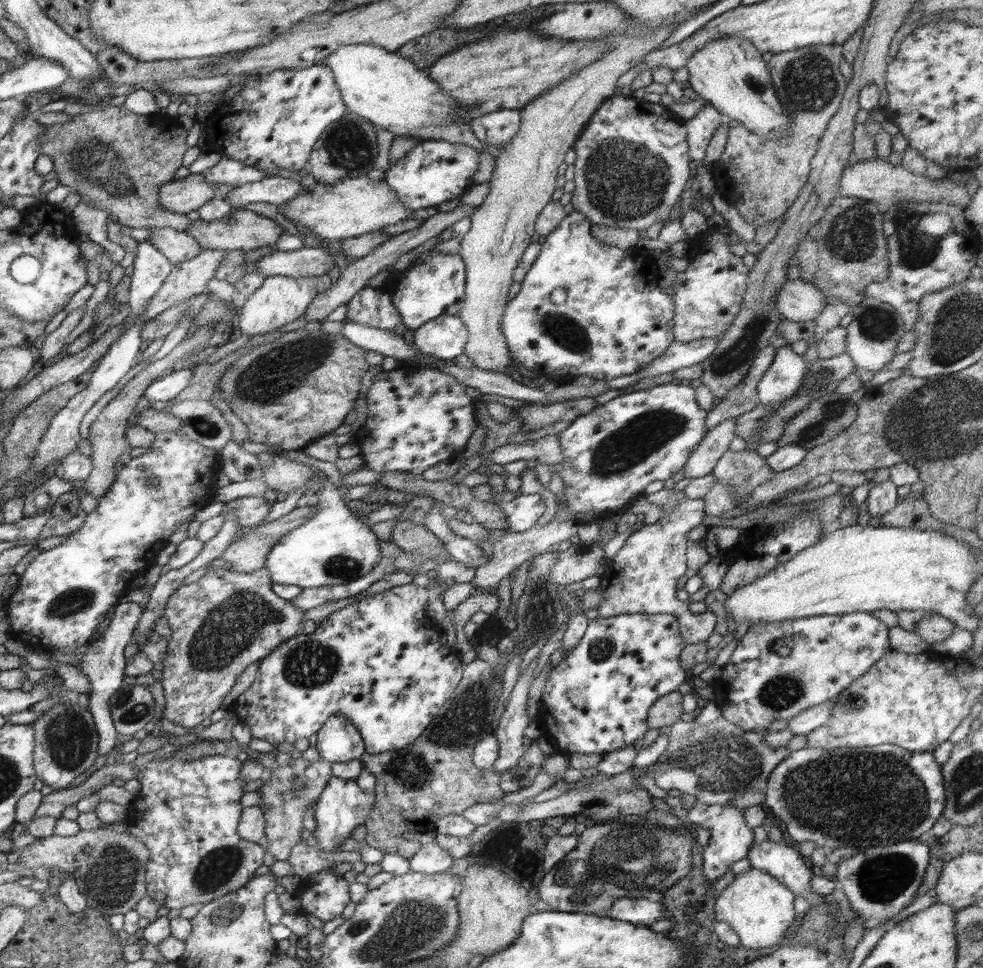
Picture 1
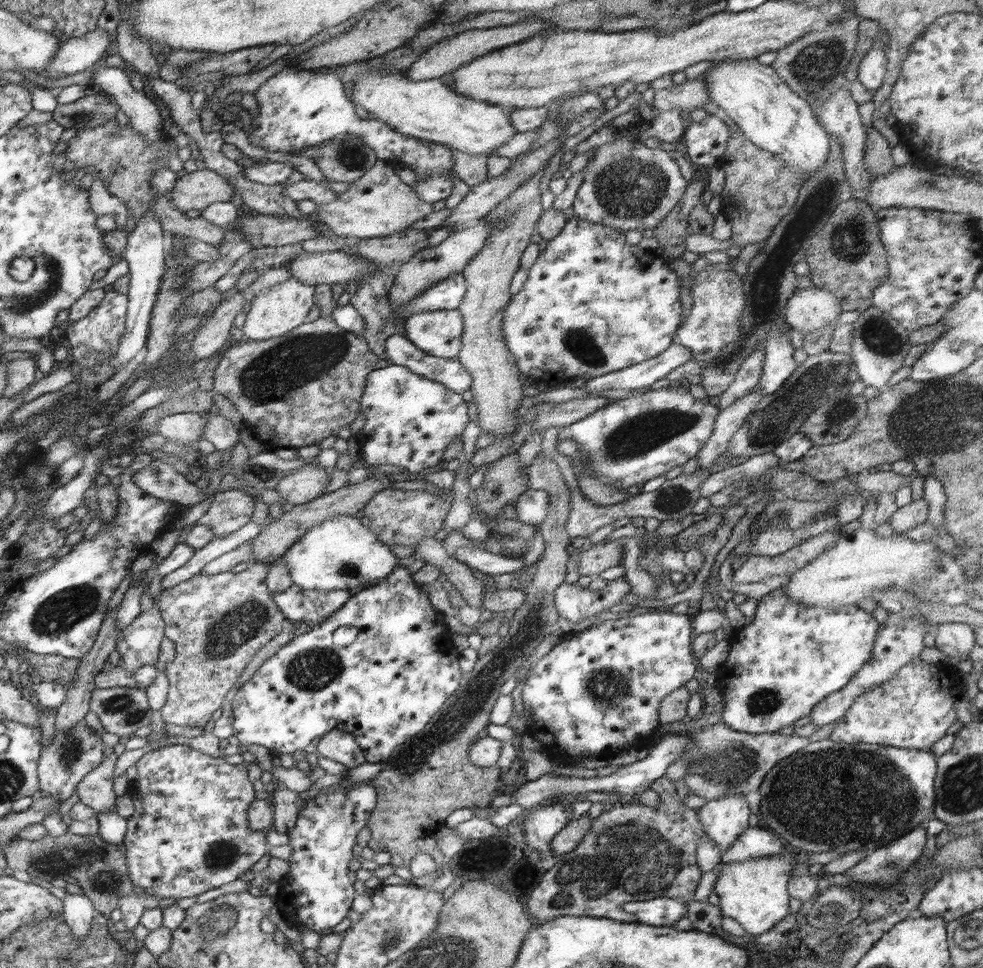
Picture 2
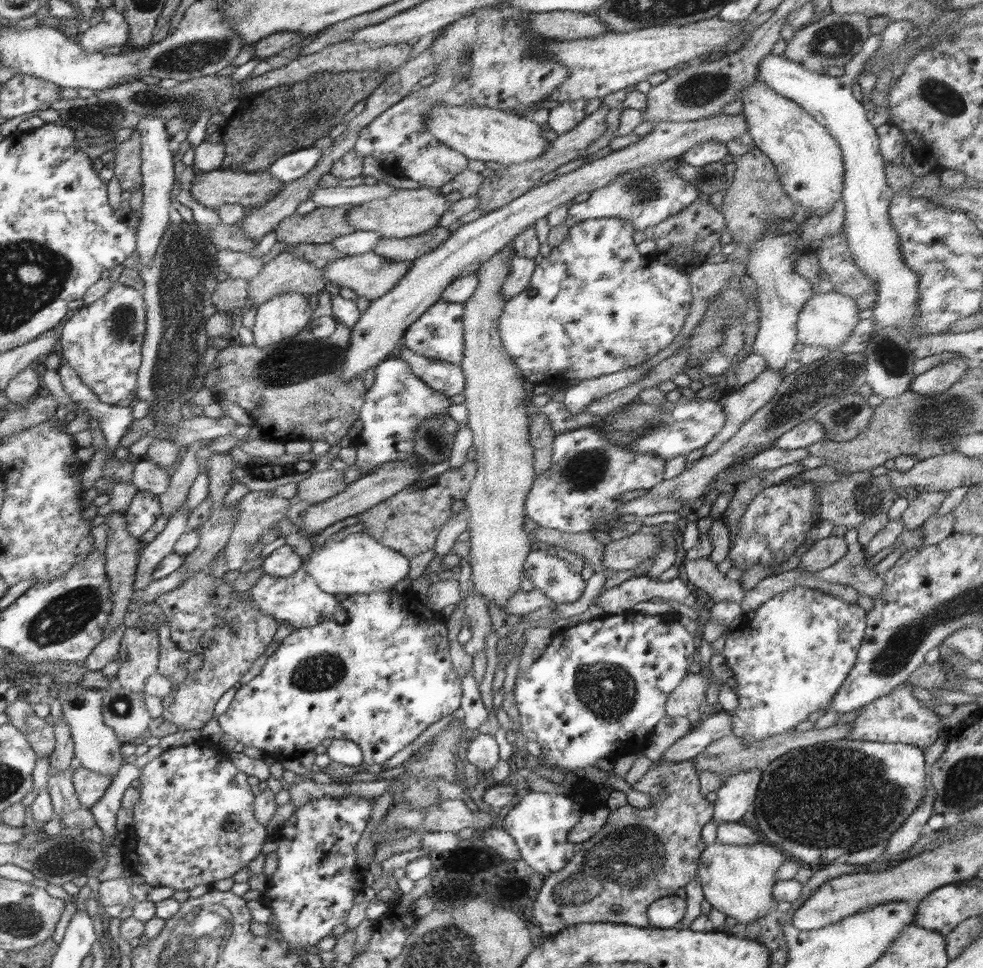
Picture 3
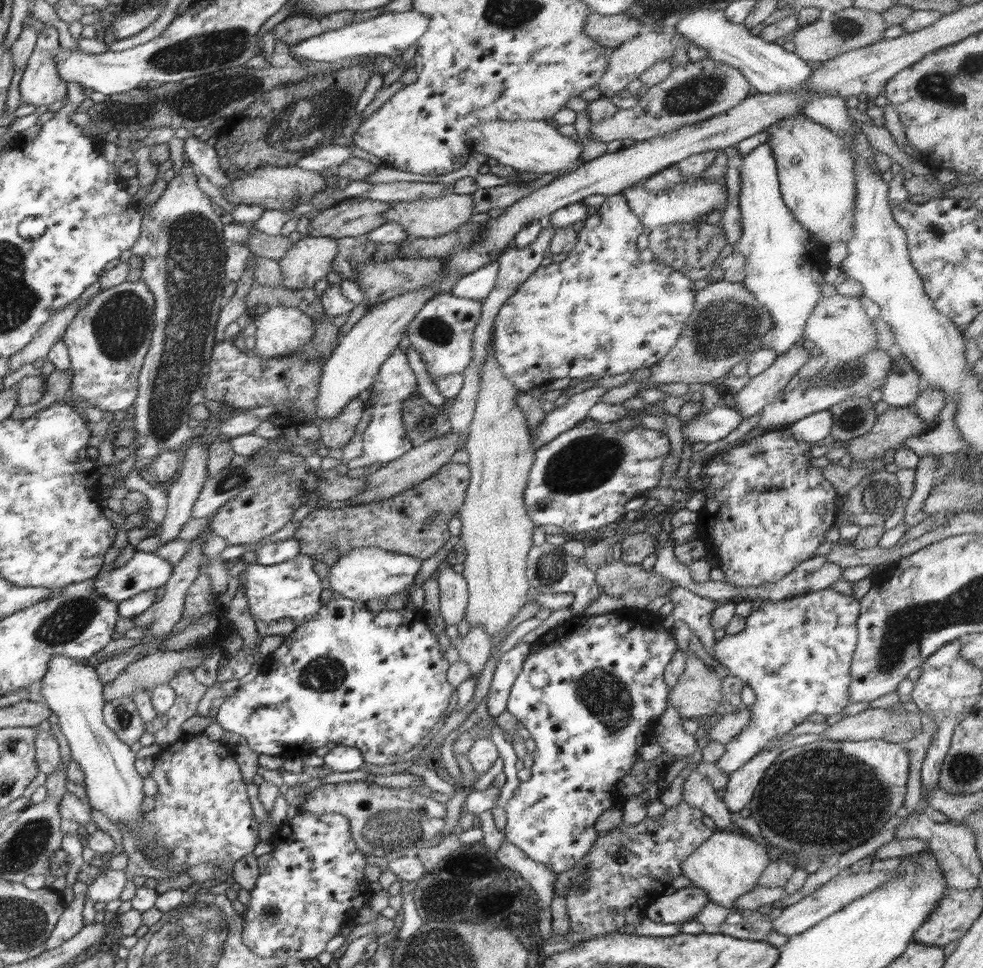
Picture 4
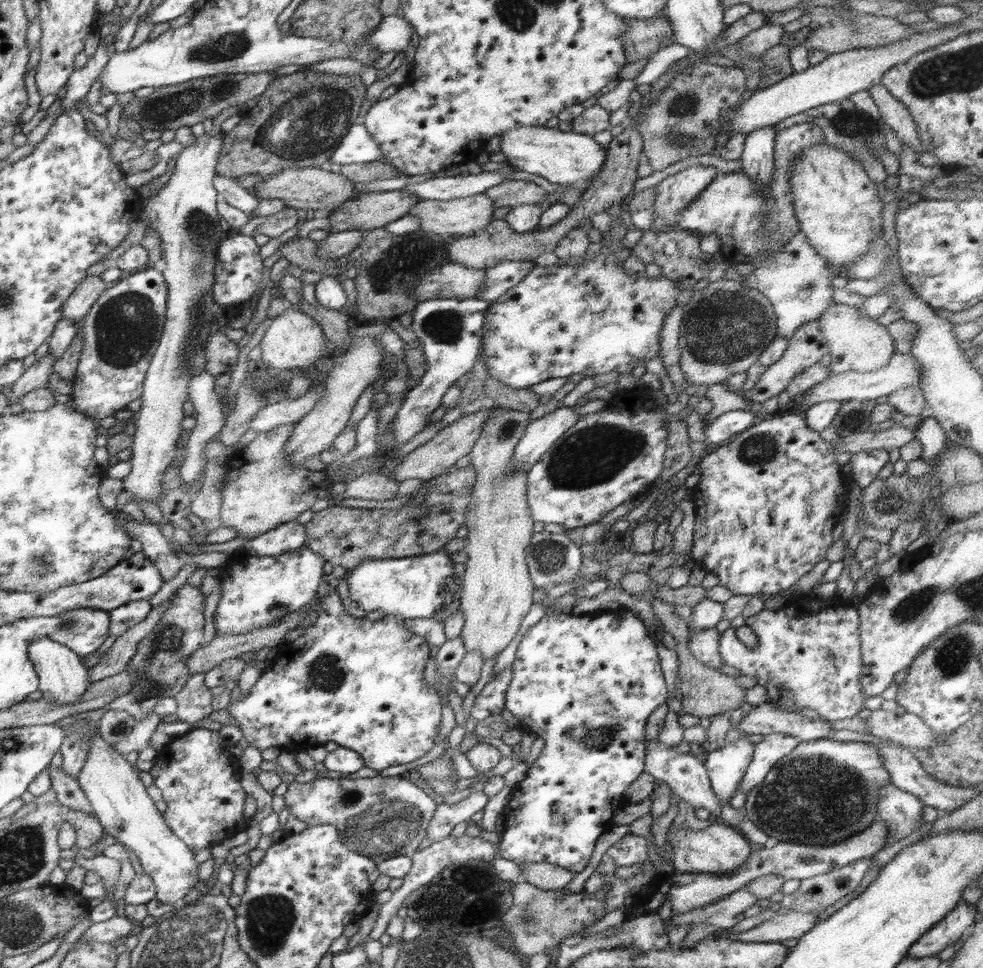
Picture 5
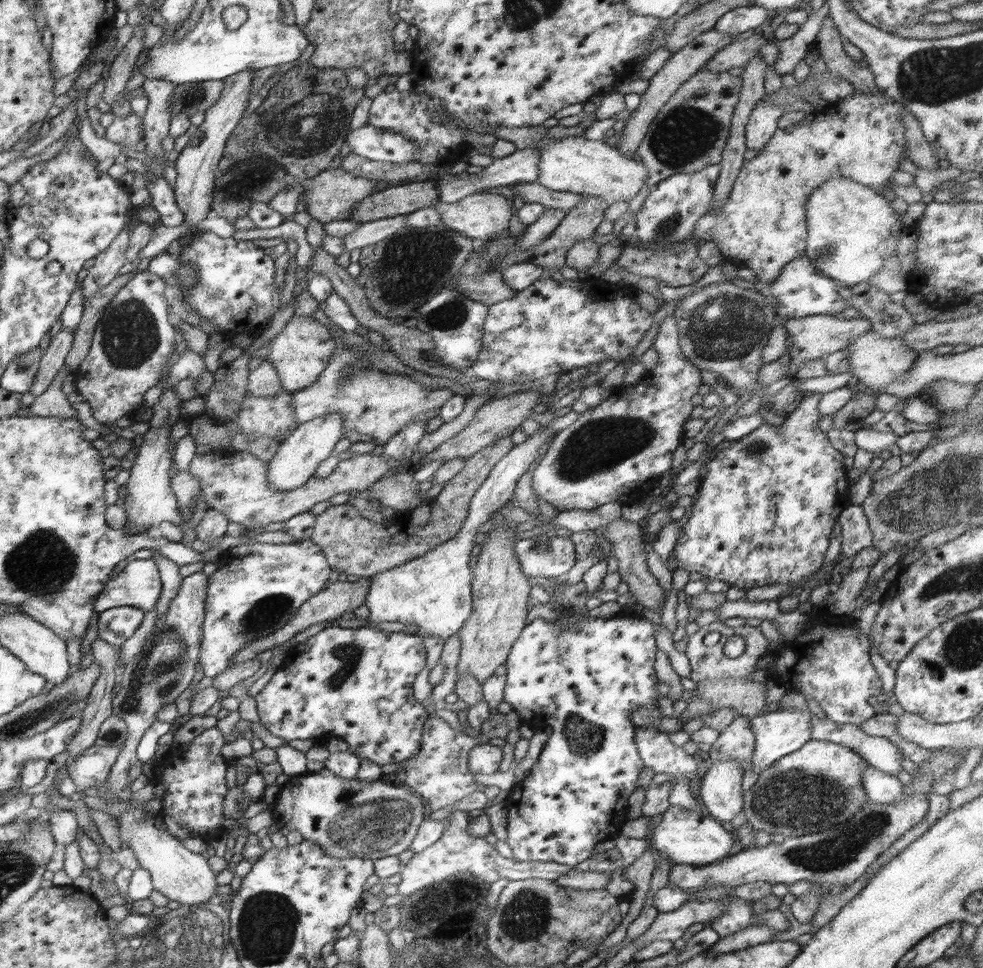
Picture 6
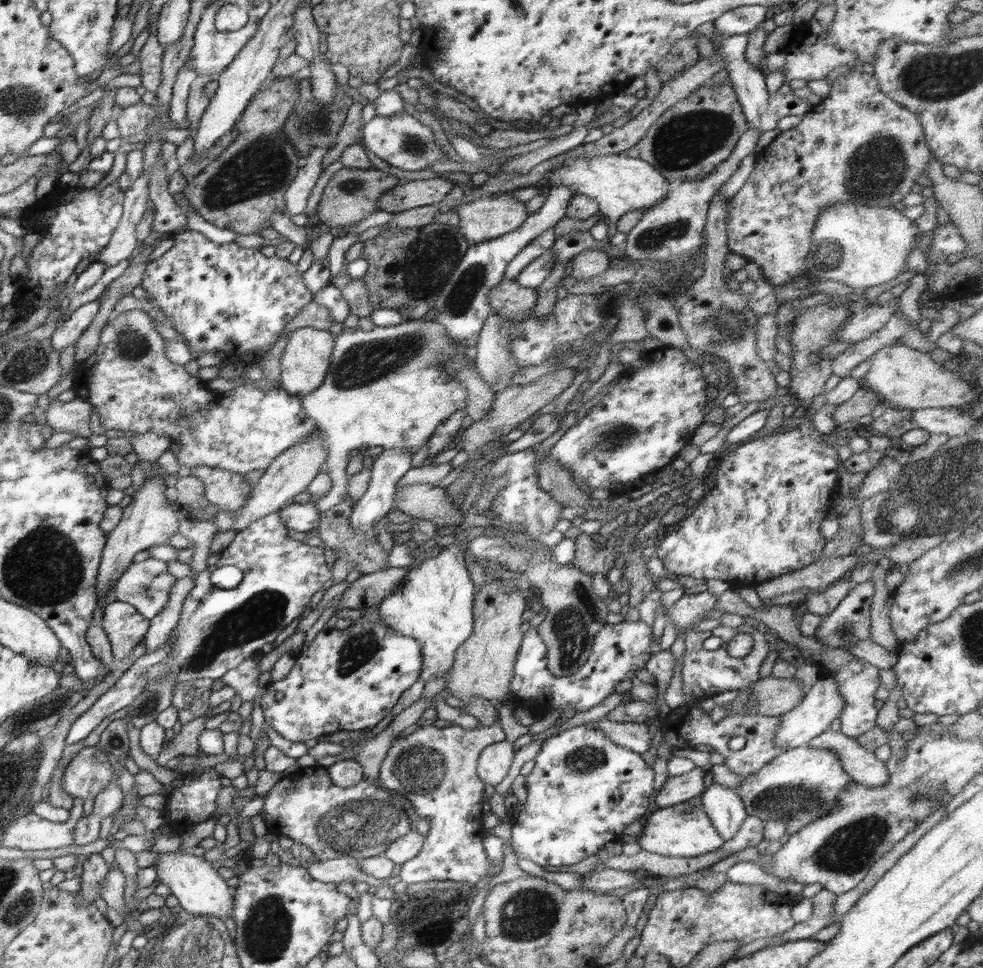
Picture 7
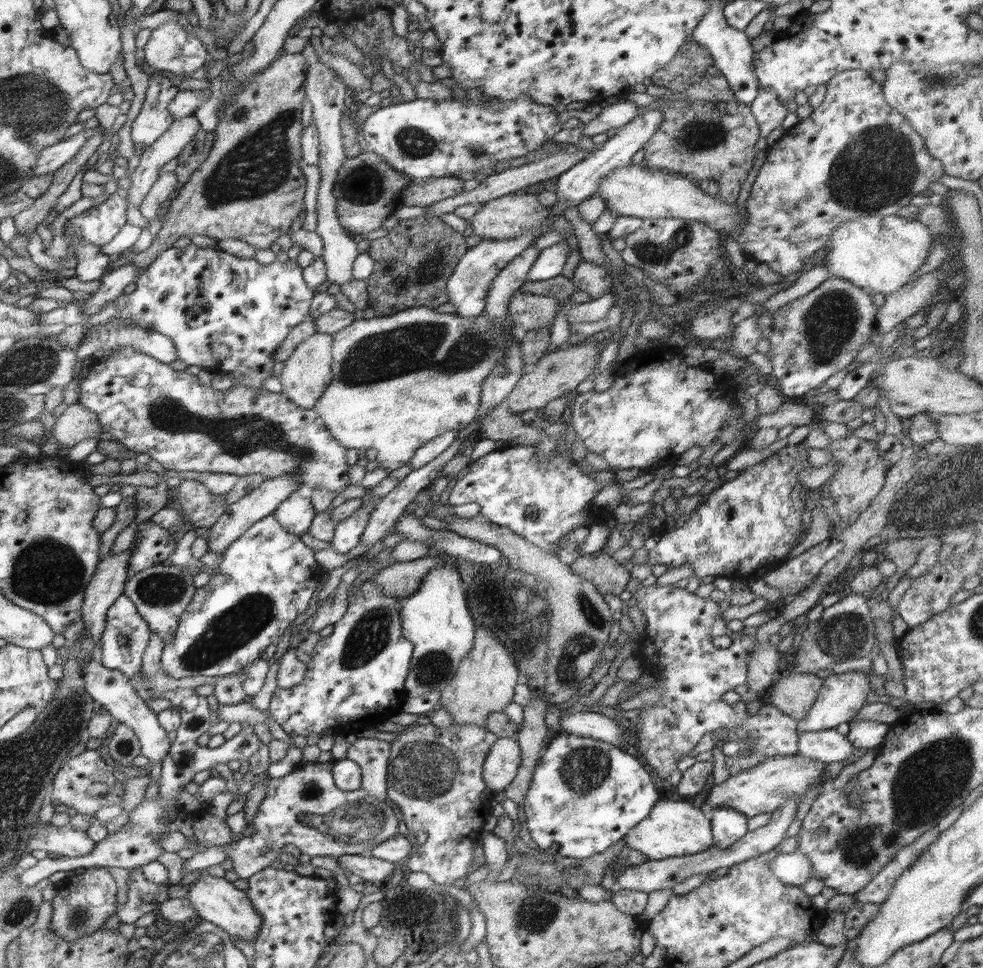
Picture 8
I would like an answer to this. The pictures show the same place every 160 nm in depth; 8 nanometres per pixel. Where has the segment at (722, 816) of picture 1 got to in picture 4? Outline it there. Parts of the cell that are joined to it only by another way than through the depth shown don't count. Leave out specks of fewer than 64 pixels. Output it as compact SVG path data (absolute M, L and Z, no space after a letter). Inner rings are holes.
M776 747L773 750L761 750L742 768L728 776L723 802L731 813L740 813L746 804L750 804L766 771L774 764L781 752L782 749Z

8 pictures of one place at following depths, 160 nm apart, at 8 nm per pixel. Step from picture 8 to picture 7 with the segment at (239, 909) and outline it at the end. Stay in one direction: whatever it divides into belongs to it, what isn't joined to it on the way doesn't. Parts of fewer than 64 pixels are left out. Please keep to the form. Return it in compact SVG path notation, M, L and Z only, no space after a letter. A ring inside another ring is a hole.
M180 851L174 854L158 854L158 859L154 863L154 868L158 872L160 882L168 885L172 894L165 899L165 905L161 907L162 913L167 914L169 908L173 913L179 913L183 909L194 917L214 916L226 921L233 918L235 904L232 904L234 888L226 884L226 880L210 866L210 862L204 862L205 858L194 856L193 854L182 854Z

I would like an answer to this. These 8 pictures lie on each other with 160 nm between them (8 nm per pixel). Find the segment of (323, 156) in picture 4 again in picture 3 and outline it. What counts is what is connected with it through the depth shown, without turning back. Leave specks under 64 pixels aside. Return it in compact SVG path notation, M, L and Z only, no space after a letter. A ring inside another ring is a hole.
M313 146L303 148L281 156L266 171L284 183L298 180L316 166L321 159L321 153L320 148Z

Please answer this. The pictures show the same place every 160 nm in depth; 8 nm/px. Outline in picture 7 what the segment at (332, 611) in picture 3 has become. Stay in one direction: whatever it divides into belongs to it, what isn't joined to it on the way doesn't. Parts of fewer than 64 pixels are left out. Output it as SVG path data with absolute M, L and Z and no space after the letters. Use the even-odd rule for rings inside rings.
M272 513L260 520L255 520L248 528L237 532L234 540L220 552L221 558L213 568L237 566L244 573L238 587L232 590L217 588L210 580L210 567L199 572L195 576L194 588L183 602L178 624L173 631L175 634L173 641L161 649L148 650L146 654L137 658L134 664L116 680L114 686L102 694L86 712L83 712L72 723L66 744L84 740L104 718L135 702L151 680L159 680L167 674L168 679L177 680L177 682L197 678L211 678L215 681L224 676L226 672L238 667L244 660L250 659L250 656L260 650L264 644L276 640L276 636L283 628L301 616L301 612L307 607L312 596L332 576L332 571L326 565L324 546L310 546L302 541L294 540L288 537L287 532L286 522L282 520L279 513Z

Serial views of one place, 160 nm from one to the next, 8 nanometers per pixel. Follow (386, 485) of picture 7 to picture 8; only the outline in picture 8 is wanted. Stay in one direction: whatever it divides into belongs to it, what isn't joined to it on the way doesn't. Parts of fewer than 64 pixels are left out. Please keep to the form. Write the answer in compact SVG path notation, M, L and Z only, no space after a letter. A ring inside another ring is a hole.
M370 498L370 501L368 505L362 505L353 515L337 523L331 540L335 552L348 554L361 542L362 533L365 531L370 513L375 507L374 498Z

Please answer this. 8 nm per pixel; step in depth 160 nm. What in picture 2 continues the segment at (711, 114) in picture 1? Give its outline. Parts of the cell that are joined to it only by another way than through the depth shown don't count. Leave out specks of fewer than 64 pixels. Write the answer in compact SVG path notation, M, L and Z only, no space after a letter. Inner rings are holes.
M711 115L700 122L689 120L682 136L685 152L694 164L712 167L719 163L726 152L730 137L728 125L721 119L721 115Z

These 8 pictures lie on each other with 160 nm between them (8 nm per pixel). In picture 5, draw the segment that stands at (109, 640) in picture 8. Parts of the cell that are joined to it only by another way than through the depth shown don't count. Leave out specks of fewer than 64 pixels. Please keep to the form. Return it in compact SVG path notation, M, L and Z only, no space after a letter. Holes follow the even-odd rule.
M132 601L124 606L108 611L111 617L109 636L122 636L136 624L143 622L151 614L152 605L148 601Z

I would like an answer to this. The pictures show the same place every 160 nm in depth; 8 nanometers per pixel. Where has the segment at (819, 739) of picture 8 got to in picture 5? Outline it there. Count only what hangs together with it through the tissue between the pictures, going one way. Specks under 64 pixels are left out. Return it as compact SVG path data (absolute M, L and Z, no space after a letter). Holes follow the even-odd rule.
M886 784L878 790L878 817L888 826L886 847L892 846L902 837L916 832L922 821L923 803L914 794L896 788L894 784Z

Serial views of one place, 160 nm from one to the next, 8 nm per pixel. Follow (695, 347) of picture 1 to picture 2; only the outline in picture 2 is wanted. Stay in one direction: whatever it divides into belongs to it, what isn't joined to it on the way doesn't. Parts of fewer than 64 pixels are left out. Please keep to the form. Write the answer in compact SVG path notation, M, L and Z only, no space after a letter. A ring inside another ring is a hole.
M672 344L659 356L649 358L628 366L618 372L596 376L583 384L582 387L589 392L590 397L598 396L604 391L650 387L659 380L667 378L674 369L692 360L694 353L690 353L686 347L680 344Z

